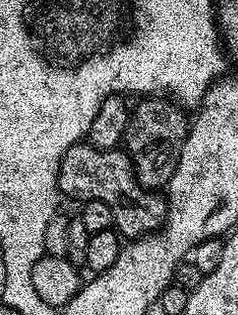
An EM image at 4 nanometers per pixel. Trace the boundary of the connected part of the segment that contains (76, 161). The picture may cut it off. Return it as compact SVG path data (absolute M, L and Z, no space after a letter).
M88 143L71 146L61 157L57 191L62 198L74 197L77 203L107 203L107 207L111 207L113 224L118 234L125 239L136 239L156 233L165 224L166 198L160 192L146 189L137 182L133 160L121 147L100 149Z

